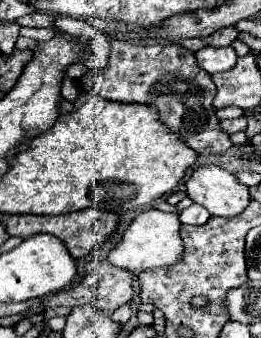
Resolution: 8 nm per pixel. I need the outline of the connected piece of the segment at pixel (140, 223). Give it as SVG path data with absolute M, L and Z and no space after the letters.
M156 208L146 210L134 218L128 226L122 242L108 254L108 260L132 274L140 274L154 268L168 268L184 258L184 242L180 238L180 216L172 212L160 212Z

